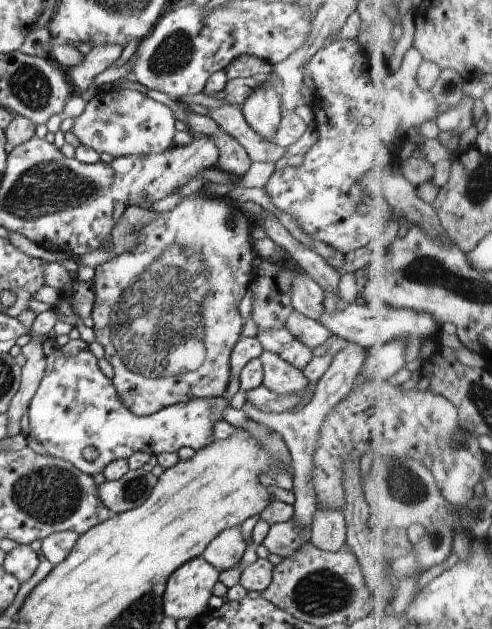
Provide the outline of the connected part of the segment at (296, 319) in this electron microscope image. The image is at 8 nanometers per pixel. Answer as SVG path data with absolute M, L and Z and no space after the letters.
M295 310L287 317L285 328L310 349L327 343L332 334L323 323Z

